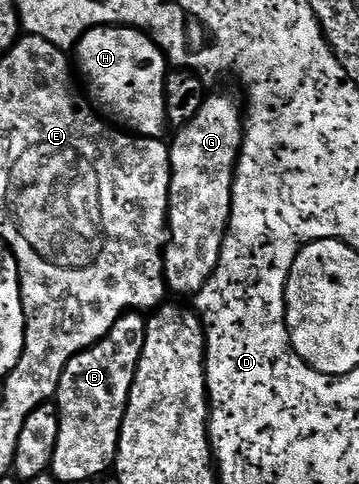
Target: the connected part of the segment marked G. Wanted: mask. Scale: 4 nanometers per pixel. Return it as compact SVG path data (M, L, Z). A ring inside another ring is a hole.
M206 95L199 114L189 124L176 129L177 137L169 144L171 158L171 190L169 191L169 238L165 242L165 287L170 293L196 297L199 290L211 278L219 262L225 231L229 229L231 206L233 205L233 179L241 143L245 137L243 108L229 96Z

